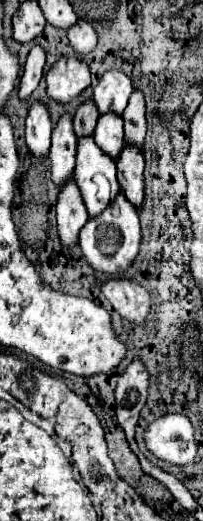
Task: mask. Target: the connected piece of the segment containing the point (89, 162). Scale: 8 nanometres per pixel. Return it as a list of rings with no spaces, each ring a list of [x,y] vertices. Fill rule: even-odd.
[[[81,139],[79,147],[77,147],[77,167],[75,167],[75,183],[81,191],[83,203],[89,211],[89,217],[95,219],[99,217],[107,205],[99,203],[95,193],[97,193],[97,185],[93,183],[93,175],[95,173],[103,173],[109,183],[111,183],[111,199],[117,197],[119,193],[119,183],[117,183],[117,169],[115,163],[111,163],[111,159],[107,159],[107,155],[103,155],[103,151],[99,151],[99,147],[95,145],[93,139]]]

